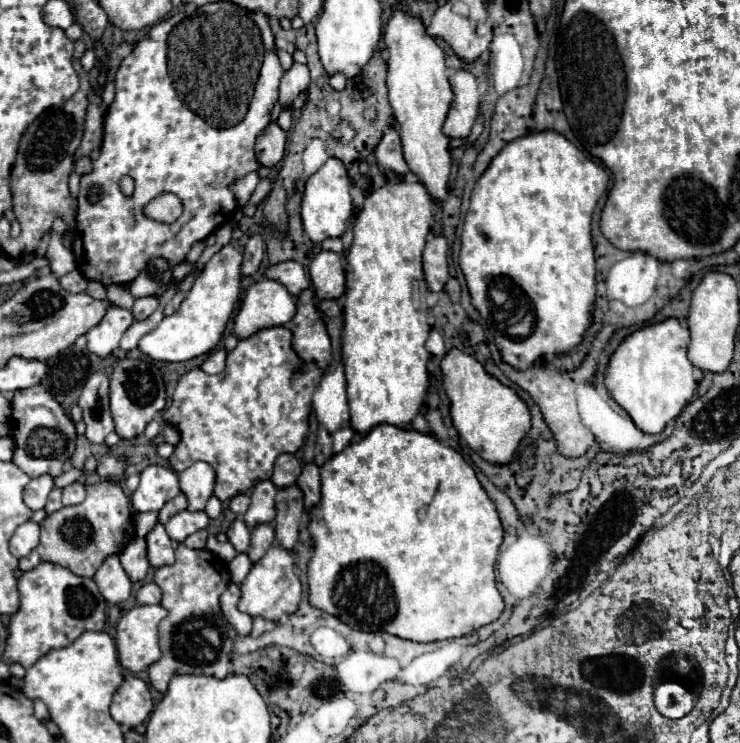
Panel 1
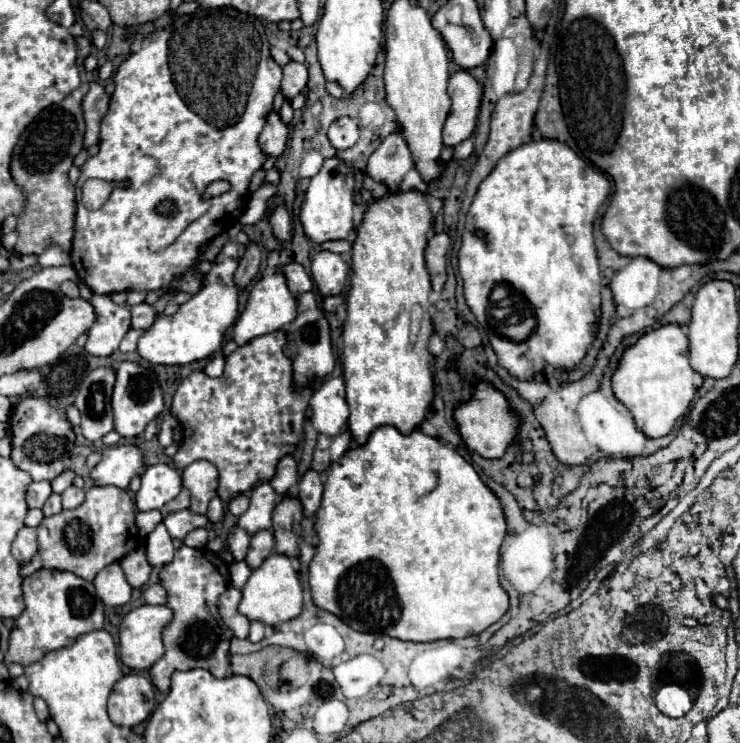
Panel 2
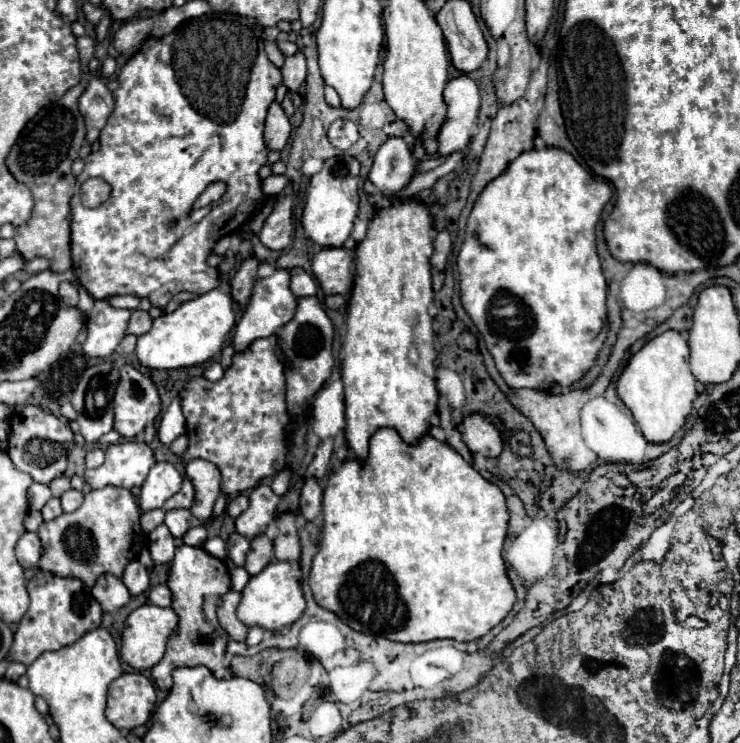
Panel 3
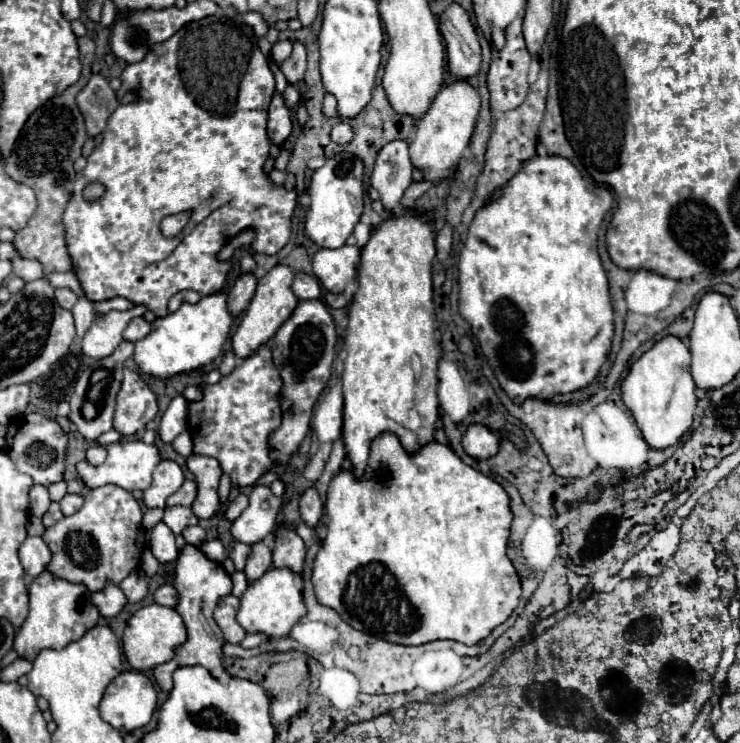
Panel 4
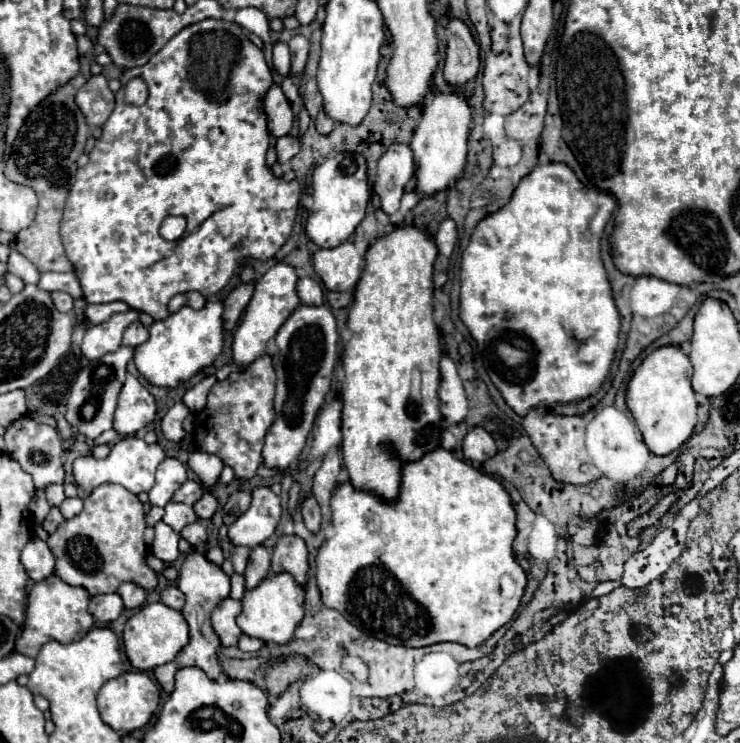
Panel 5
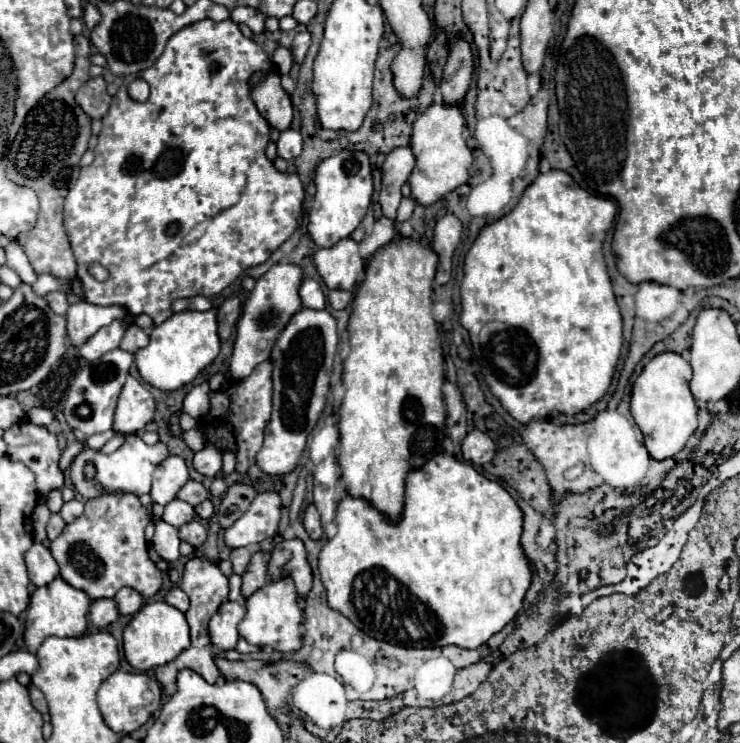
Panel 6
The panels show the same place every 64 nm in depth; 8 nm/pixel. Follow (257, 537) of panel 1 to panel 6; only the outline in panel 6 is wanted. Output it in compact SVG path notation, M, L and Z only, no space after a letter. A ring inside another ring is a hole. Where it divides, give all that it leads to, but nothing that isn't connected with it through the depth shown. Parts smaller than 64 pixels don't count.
M258 550L252 554L252 560L248 564L248 570L242 574L242 594L250 596L258 588L262 588L268 582L268 562L266 552Z

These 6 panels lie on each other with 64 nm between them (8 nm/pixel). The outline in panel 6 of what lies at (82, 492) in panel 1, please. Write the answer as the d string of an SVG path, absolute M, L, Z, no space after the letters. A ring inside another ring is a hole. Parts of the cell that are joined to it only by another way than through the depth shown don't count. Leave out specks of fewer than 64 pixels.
M70 500L70 502L64 502L64 506L60 510L60 516L64 518L64 522L72 522L82 512L84 512L84 504L80 500Z

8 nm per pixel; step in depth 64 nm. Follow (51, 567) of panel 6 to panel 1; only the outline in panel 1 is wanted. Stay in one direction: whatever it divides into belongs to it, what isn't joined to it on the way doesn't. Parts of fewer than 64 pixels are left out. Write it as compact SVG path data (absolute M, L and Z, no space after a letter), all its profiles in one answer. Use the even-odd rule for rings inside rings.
M28 520L22 526L18 526L14 536L10 538L10 552L12 552L12 556L16 556L16 558L28 556L36 548L38 538L40 538L40 526L36 522Z

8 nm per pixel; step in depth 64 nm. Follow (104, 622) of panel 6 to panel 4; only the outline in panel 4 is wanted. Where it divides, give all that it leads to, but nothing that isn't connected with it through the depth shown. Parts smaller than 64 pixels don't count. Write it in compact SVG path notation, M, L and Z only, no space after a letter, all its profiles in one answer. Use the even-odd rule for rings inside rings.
M108 582L108 586L104 586L104 590L92 592L92 604L98 606L102 616L116 616L124 606L126 606L128 598L124 598L124 592L120 590L118 584Z

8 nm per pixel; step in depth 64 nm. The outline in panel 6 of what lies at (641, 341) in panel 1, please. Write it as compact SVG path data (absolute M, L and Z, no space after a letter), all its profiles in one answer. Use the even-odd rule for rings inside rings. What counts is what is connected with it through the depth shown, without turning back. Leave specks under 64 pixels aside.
M662 352L658 356L654 356L646 366L644 370L640 372L640 376L636 378L634 386L632 386L632 394L630 394L630 412L632 412L632 418L634 422L638 424L638 428L642 430L644 434L644 444L650 452L652 458L656 460L664 460L664 458L670 458L674 456L676 452L680 452L686 444L686 440L696 432L698 428L698 420L696 420L696 414L698 414L698 404L690 392L690 382L692 378L692 368L690 364L682 358L682 354L676 354L676 352Z

